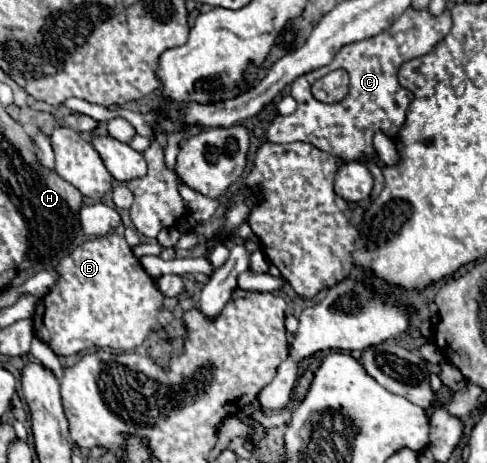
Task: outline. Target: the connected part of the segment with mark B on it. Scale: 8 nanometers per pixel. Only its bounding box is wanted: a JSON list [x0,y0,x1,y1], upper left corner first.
[33,233,173,357]

